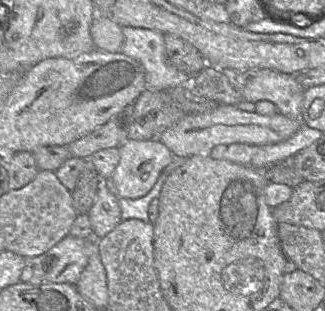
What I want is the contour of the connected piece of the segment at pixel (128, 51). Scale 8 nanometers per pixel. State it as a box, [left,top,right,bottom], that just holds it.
[121,27,196,90]

